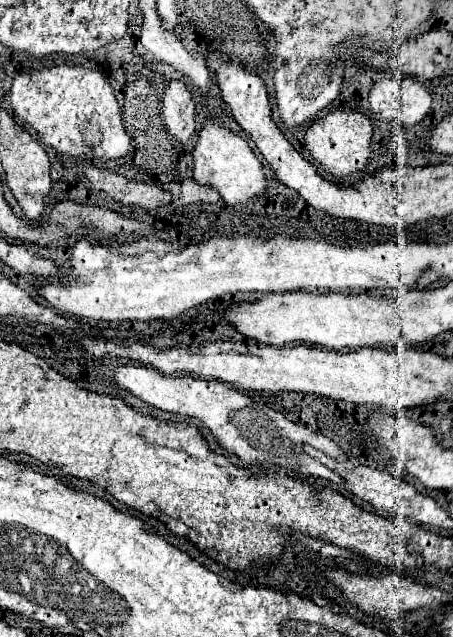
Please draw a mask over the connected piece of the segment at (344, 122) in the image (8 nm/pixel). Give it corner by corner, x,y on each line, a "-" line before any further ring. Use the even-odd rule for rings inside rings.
335,109
323,115
323,119
317,119
313,125
307,127
305,133
305,147
309,153
325,165
325,169
335,177
347,177
361,167
365,167
367,159
371,157
371,121
353,109

